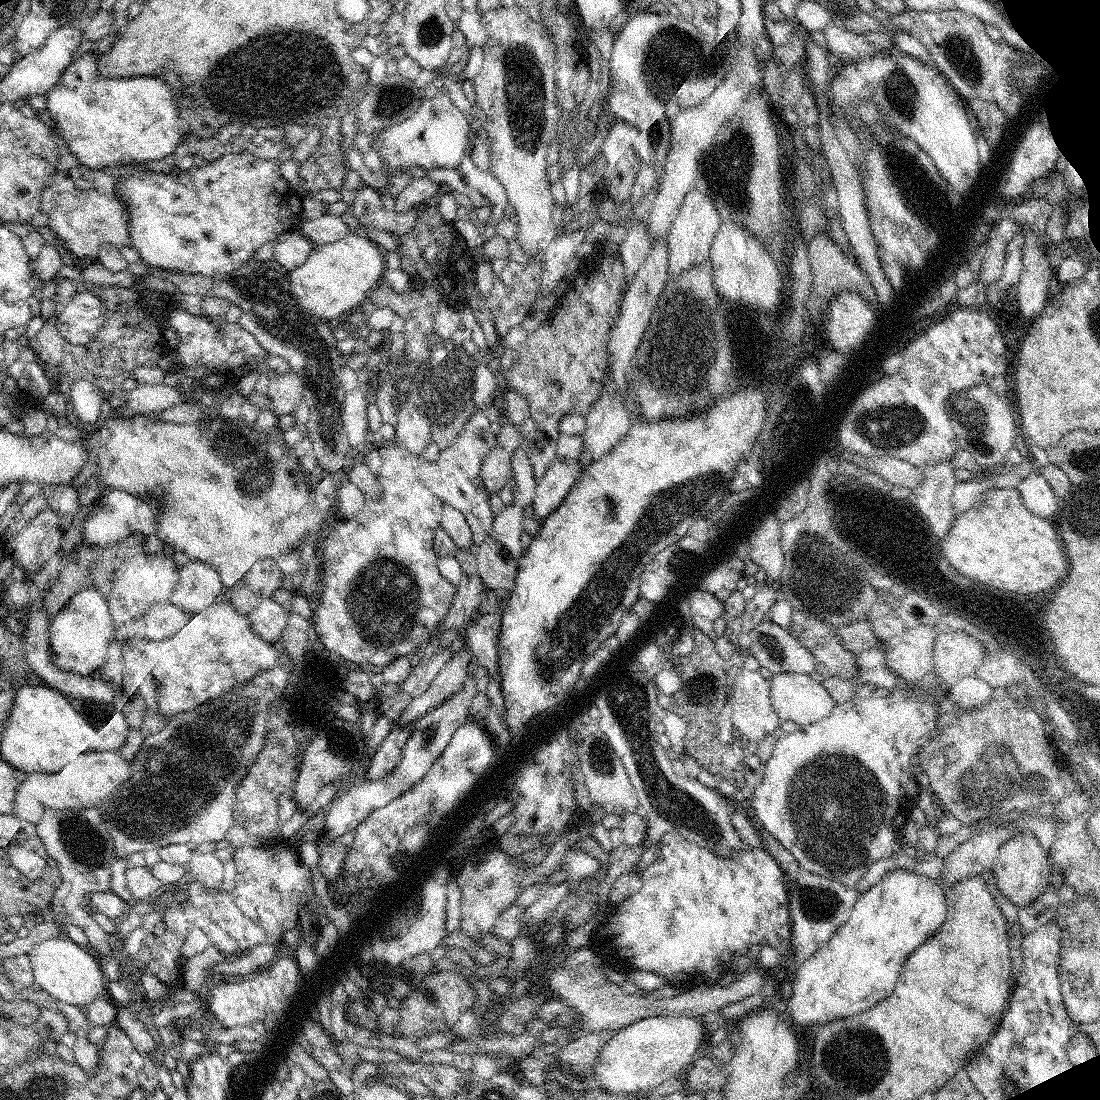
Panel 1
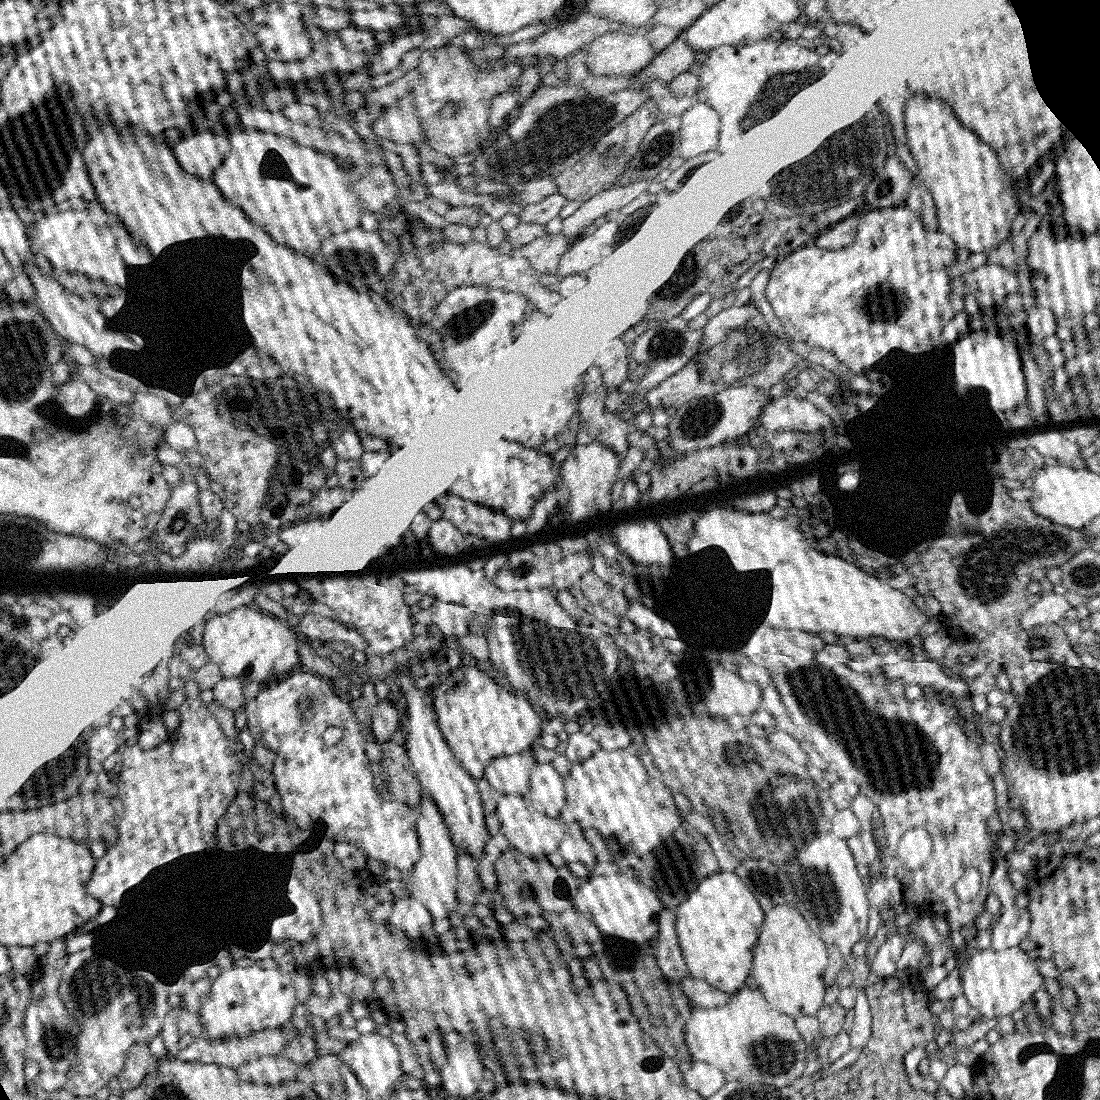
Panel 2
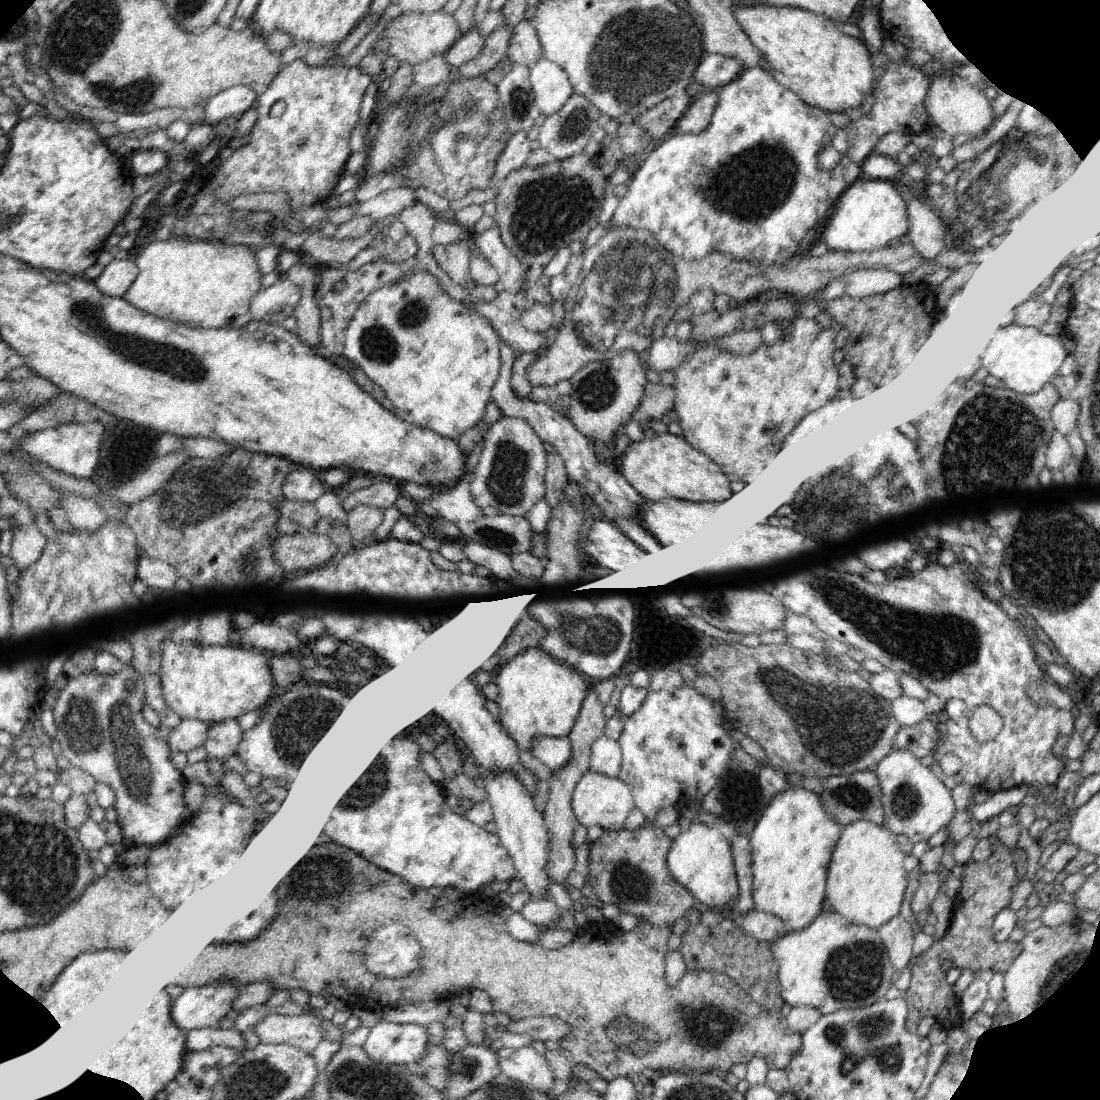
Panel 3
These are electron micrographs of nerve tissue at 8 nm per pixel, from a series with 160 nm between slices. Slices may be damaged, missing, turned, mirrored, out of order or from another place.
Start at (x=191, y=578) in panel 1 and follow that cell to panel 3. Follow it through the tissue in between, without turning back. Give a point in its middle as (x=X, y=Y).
(x=553, y=752)

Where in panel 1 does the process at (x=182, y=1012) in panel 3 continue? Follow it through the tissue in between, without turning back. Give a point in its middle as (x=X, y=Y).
(x=202, y=221)

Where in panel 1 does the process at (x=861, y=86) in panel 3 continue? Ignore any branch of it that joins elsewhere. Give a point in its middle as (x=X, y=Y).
(x=859, y=966)

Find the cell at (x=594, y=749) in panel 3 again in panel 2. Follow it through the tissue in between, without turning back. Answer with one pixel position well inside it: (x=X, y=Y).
(x=546, y=796)

